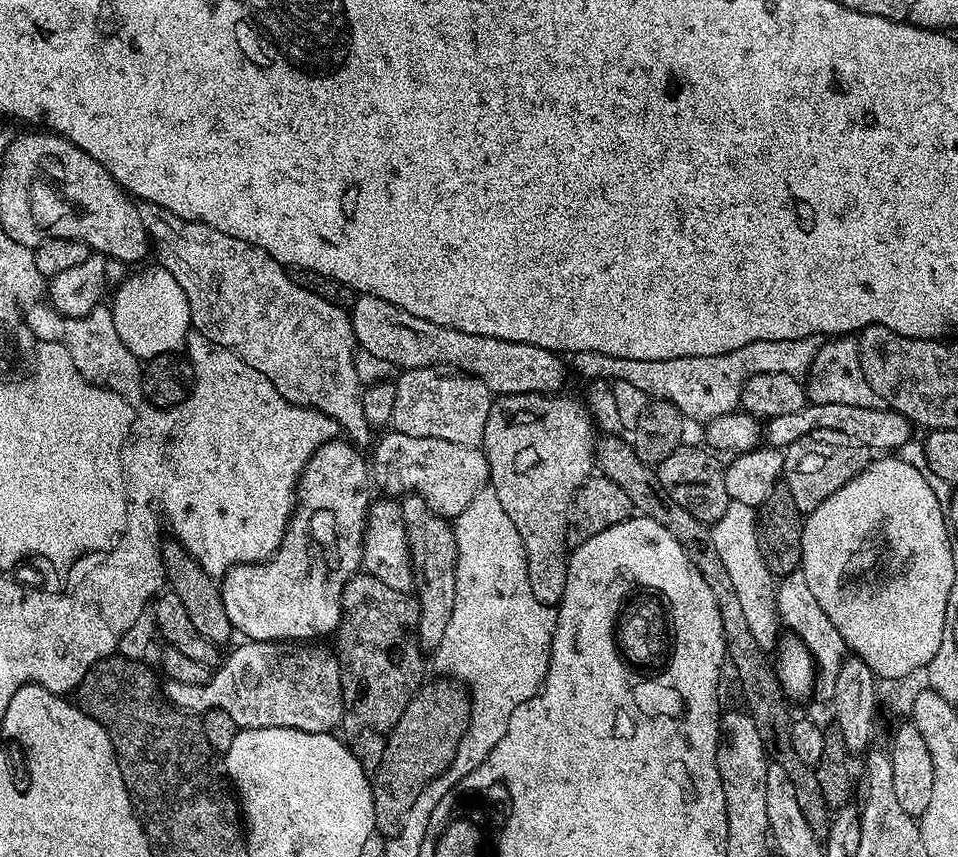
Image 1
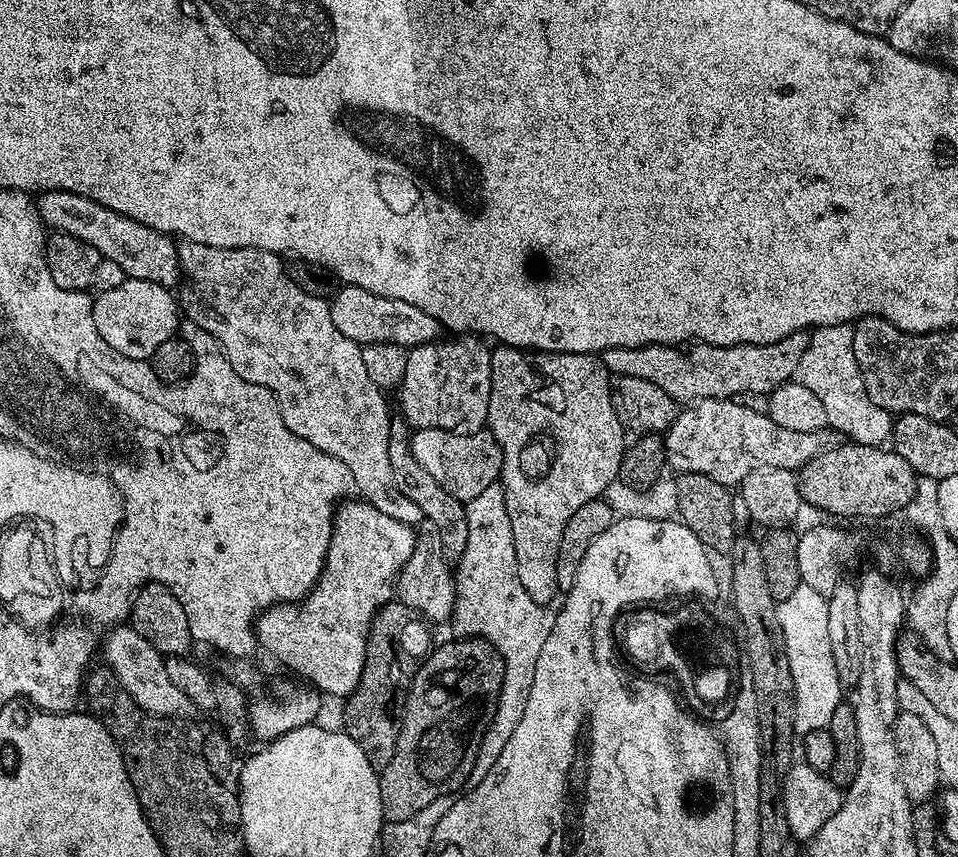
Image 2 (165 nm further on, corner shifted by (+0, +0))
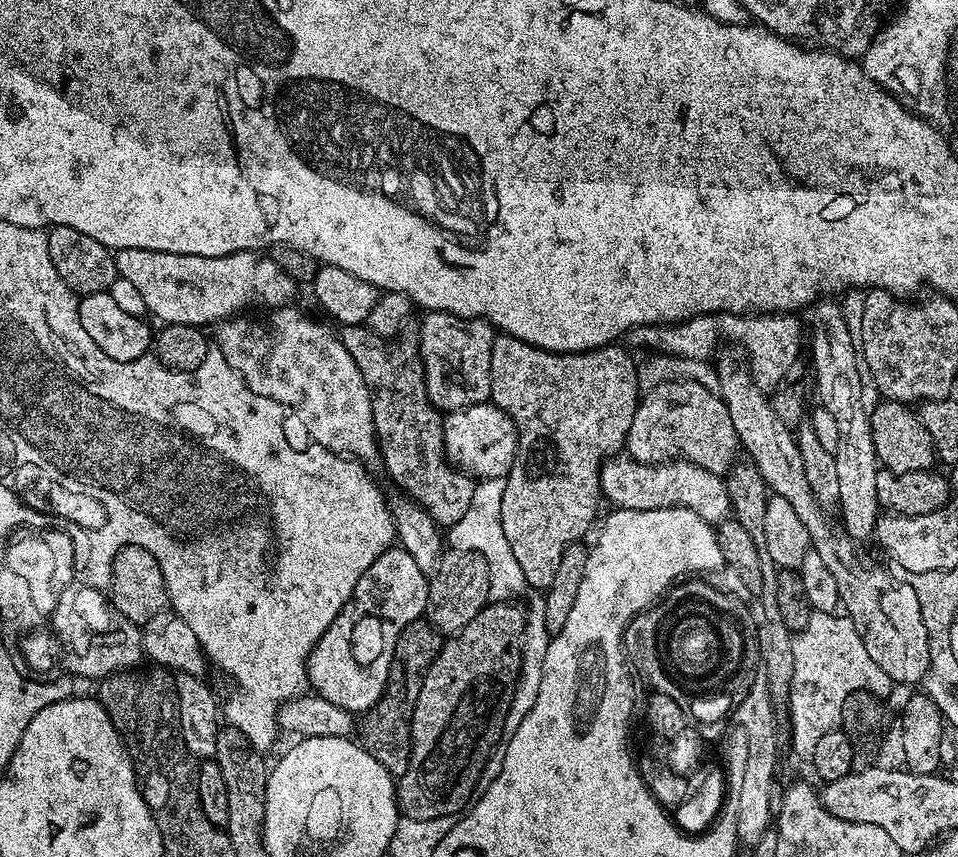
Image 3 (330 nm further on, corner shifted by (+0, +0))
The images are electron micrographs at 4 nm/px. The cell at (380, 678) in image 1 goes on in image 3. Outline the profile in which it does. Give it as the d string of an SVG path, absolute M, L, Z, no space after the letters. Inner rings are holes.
M423 619L408 624L396 643L394 658L390 662L386 690L382 698L371 710L359 717L359 743L394 778L406 774L406 766L410 766L412 719L414 706L418 702L418 690L422 690L422 678L426 670L432 665L434 658L438 658L441 643L441 633Z

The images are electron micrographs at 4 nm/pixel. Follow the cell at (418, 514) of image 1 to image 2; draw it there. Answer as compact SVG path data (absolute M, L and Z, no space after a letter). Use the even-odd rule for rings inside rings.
M400 418L393 419L390 426L390 470L394 470L394 482L398 490L402 490L410 502L418 505L424 520L434 522L444 559L449 562L459 561L466 550L466 538L470 538L467 507L458 498L454 498L454 494L442 490L442 486L438 486L438 481L430 475L430 470L423 468L418 458L414 458L410 429Z

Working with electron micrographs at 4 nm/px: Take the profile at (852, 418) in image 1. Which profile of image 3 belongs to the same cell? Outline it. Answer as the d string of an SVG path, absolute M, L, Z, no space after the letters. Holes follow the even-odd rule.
M675 380L647 389L641 395L630 422L627 455L640 464L685 460L694 466L702 466L702 470L727 473L741 451L740 439L734 430L734 422L730 422L728 407L706 385L698 380Z

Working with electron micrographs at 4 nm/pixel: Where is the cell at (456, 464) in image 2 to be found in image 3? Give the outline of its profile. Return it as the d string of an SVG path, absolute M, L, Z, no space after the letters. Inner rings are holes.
M485 402L459 408L444 416L444 454L453 468L467 472L477 481L503 480L514 466L518 450L516 427L503 408Z

